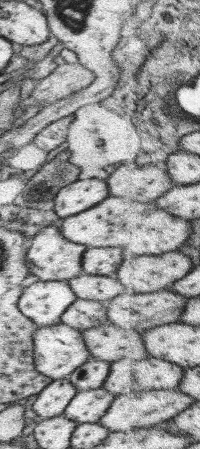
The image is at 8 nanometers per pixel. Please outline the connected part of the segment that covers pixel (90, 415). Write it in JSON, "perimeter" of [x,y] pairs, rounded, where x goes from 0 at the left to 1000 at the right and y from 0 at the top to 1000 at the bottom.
{"perimeter":[[[510,862],[385,871],[310,922],[385,944],[480,942],[540,911],[565,882],[560,875]]]}

